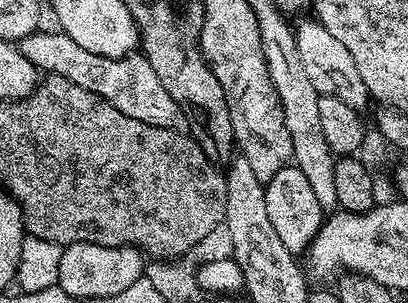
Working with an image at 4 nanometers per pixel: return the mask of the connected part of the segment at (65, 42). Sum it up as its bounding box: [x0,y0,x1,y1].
[17,28,188,133]

